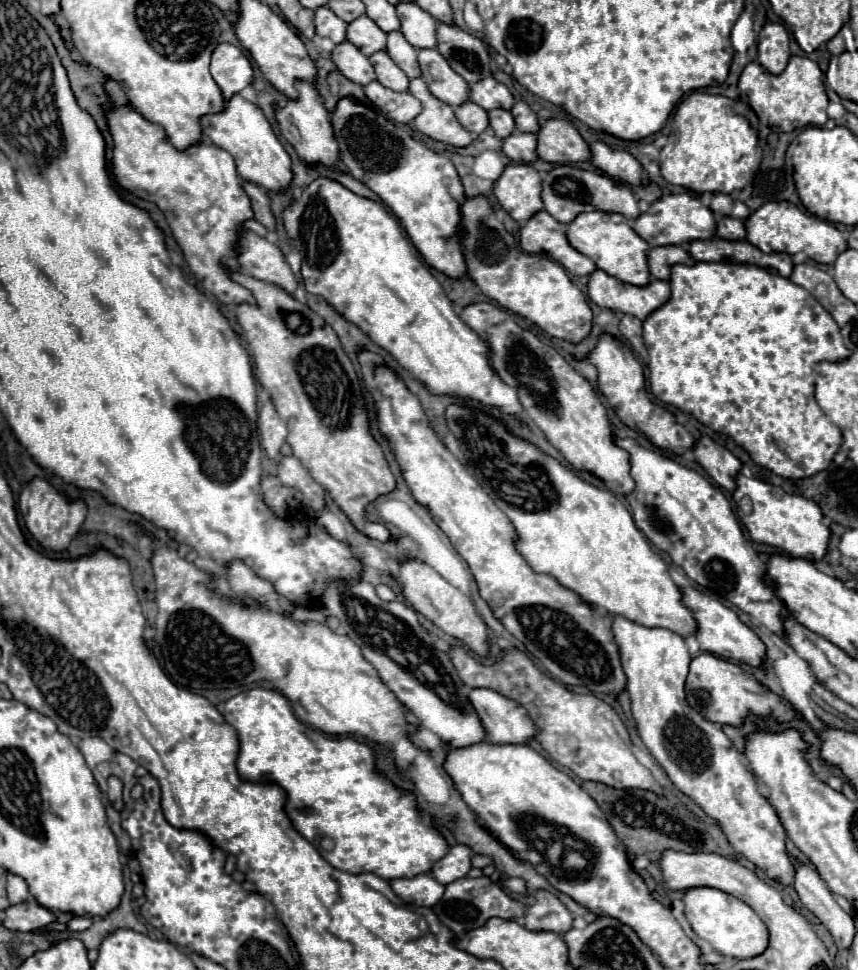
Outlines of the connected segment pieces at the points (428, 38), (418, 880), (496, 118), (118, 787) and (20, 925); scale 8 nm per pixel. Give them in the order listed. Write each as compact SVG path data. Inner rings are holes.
M414 2L398 4L396 12L402 22L400 32L414 48L436 48L438 46L438 40L436 40L438 22L428 12L424 12Z
M418 874L414 878L396 878L390 882L392 890L408 904L414 906L434 906L438 898L442 898L444 886L434 882L430 874Z
M490 110L488 116L490 116L490 128L496 132L500 140L514 134L516 124L514 124L514 116L508 110Z
M108 776L108 792L106 792L106 796L108 796L108 800L112 802L112 806L120 812L122 810L122 782L120 782L120 778L116 778L116 776Z
M22 902L16 906L8 906L4 910L4 920L2 926L8 930L18 930L18 932L32 932L36 928L42 928L46 924L54 922L54 914L46 908L42 908L38 902Z

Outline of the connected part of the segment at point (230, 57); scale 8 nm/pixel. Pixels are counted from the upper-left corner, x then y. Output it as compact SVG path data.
M222 42L214 48L210 74L220 86L224 98L230 98L230 94L238 94L252 82L250 60L238 46L228 42Z

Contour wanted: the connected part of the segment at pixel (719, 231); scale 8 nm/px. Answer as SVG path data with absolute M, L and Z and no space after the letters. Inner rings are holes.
M720 218L716 226L716 236L726 238L726 240L744 240L746 238L746 228L744 222L738 218Z

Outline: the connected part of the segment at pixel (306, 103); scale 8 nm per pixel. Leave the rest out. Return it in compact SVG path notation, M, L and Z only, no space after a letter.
M296 80L294 86L298 90L298 98L286 100L284 106L276 106L276 120L278 120L282 136L286 138L286 142L290 142L294 146L294 150L302 162L306 162L306 164L320 162L326 166L338 164L338 144L334 142L330 116L328 116L328 110L324 108L322 100L318 98L314 84L304 82L304 80Z

